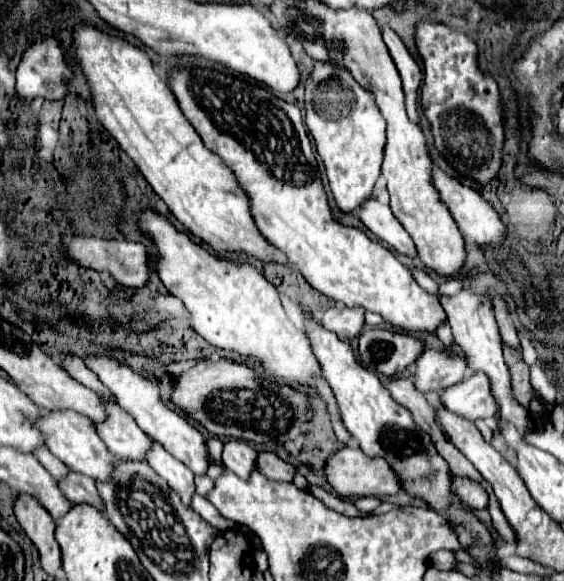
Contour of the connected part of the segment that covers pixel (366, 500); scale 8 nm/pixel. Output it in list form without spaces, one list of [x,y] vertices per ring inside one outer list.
[[[362,497],[355,500],[353,504],[361,511],[372,512],[381,504],[381,501],[376,497]]]

